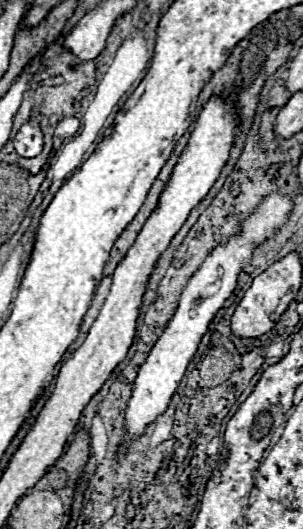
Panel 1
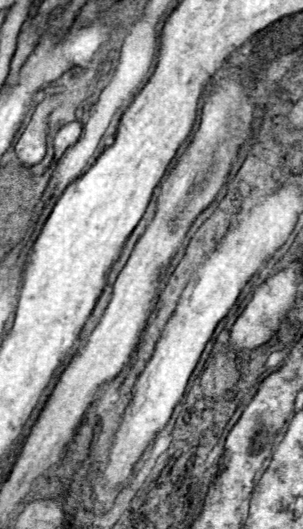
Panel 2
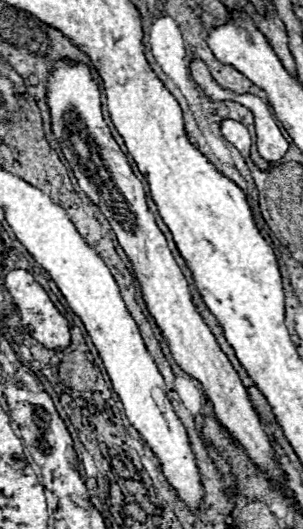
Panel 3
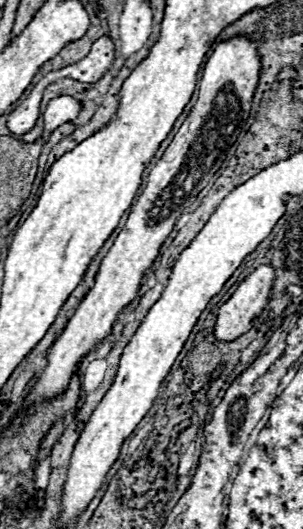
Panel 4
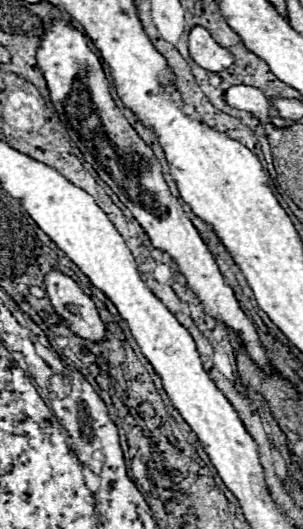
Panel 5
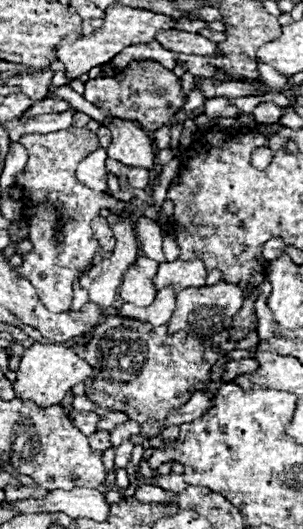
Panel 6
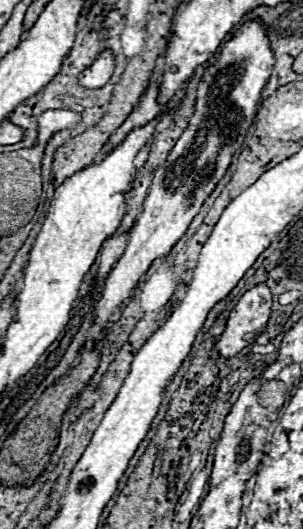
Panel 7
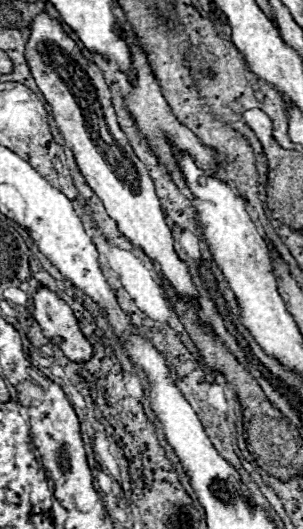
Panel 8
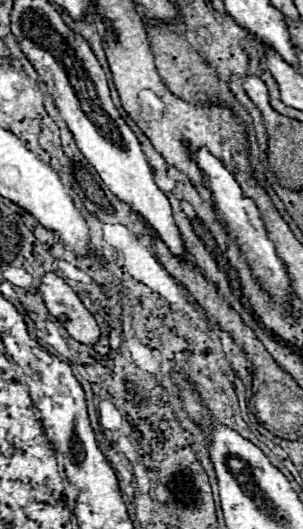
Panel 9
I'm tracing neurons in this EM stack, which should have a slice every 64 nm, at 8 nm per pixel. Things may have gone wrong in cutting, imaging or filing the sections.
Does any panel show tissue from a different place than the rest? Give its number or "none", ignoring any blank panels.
6

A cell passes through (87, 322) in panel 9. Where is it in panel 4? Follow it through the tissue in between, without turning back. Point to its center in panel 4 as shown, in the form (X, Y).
(236, 317)

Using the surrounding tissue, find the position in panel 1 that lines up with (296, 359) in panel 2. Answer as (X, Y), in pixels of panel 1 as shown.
(294, 350)

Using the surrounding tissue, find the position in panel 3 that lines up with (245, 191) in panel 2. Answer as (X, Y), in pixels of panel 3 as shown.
(57, 185)

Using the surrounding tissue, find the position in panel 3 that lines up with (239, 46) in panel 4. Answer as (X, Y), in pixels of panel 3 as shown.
(62, 57)

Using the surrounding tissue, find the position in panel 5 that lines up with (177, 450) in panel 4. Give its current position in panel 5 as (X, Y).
(142, 444)

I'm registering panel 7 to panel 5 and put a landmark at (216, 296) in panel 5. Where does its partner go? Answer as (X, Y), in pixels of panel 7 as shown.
(108, 316)

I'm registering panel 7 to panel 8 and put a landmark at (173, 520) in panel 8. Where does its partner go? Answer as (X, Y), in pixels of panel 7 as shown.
(129, 520)

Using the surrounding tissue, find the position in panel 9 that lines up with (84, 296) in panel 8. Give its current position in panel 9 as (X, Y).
(85, 274)

